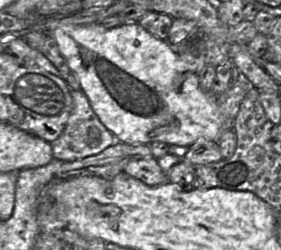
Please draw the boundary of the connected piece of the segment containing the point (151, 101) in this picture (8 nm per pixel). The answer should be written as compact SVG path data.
M125 22L114 28L106 28L100 24L83 24L83 25L54 25L47 29L50 36L56 41L59 51L65 58L68 67L79 80L81 91L86 95L92 110L97 115L100 122L114 135L116 142L128 145L149 145L152 142L164 142L168 145L177 145L182 147L190 147L199 139L216 141L222 132L230 127L224 125L223 119L218 111L216 98L212 92L205 92L200 88L198 77L189 70L188 65L174 51L167 41L160 40L136 22Z

